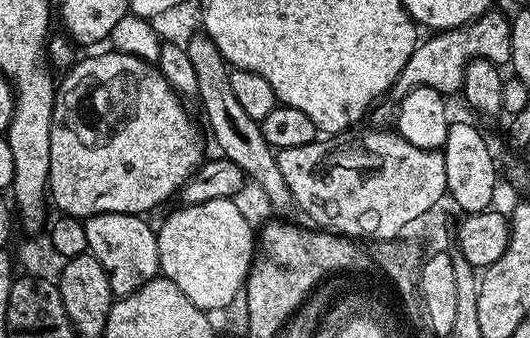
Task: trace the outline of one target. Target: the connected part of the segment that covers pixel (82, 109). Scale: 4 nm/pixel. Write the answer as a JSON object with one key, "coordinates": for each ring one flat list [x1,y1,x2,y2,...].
{"coordinates":[[106,50,100,56,87,56,76,59,70,68,66,69,67,76,57,88,55,98,55,109,51,119,51,133,49,134,49,200,52,205,59,207,58,211,64,216,78,216,86,218,97,214,129,214,138,216,147,214,150,208,155,208,158,204,169,199,171,195,178,193,183,184,190,176,199,169,199,165,204,163,203,140,199,137,199,128,191,121,191,116,187,113,187,108,179,93,171,88,171,81,164,78,162,71,152,61,133,58,133,54]]}

